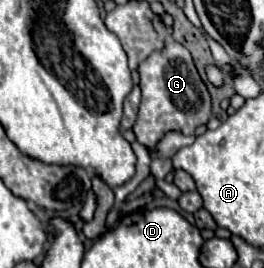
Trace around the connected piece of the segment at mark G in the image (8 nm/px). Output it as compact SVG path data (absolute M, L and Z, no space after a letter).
M169 39L169 43L145 59L137 71L141 77L141 103L133 133L143 147L155 149L169 131L195 135L195 129L199 125L207 125L207 121L213 117L211 95L195 69L191 53L183 45Z

